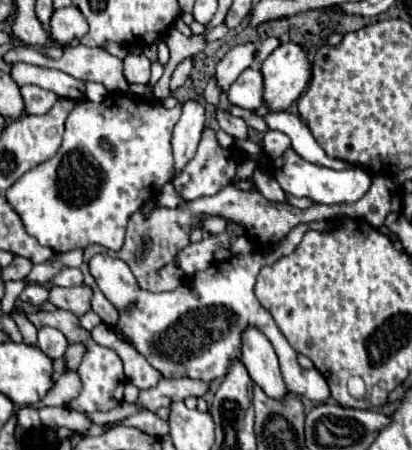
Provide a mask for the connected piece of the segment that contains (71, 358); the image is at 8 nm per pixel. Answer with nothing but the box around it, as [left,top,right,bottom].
[64,346,84,370]

